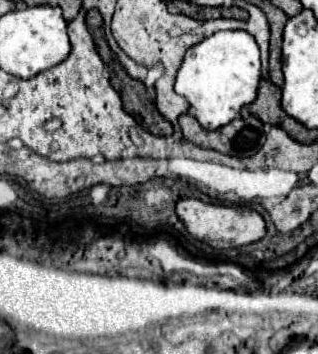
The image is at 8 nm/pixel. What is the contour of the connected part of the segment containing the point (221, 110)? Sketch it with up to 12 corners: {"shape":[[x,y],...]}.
{"shape":[[245,30],[187,48],[175,92],[205,130],[255,100],[261,62]]}

